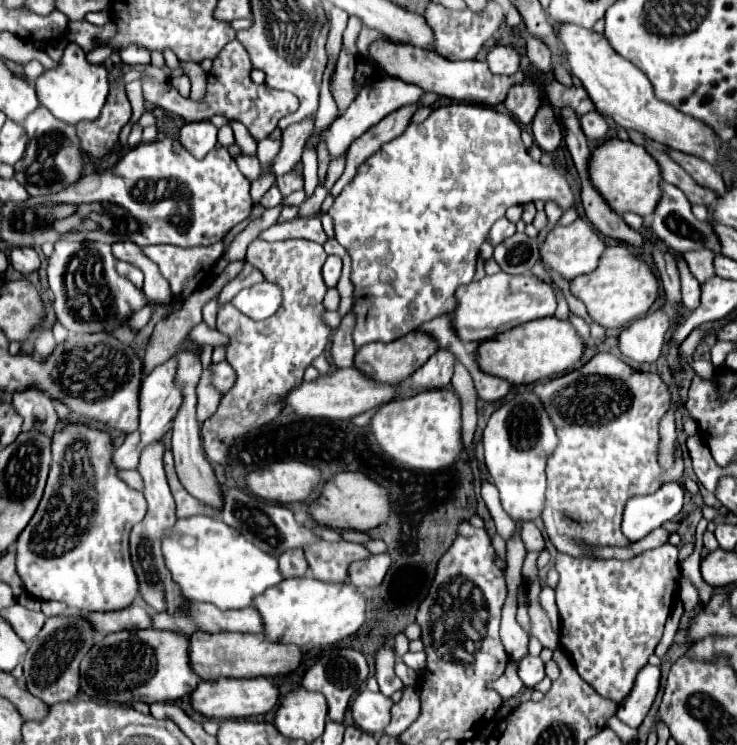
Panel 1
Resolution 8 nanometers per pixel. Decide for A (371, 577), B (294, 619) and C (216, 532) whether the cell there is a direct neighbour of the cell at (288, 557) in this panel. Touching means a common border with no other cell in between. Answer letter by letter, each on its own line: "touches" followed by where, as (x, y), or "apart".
A: apart
B: touches (296, 577)
C: touches (279, 569)

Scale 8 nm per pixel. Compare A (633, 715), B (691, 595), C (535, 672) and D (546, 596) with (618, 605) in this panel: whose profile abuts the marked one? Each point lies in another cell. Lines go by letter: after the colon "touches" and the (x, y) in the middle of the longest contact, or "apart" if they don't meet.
A: touches (632, 685)
B: touches (678, 588)
C: apart
D: touches (558, 610)

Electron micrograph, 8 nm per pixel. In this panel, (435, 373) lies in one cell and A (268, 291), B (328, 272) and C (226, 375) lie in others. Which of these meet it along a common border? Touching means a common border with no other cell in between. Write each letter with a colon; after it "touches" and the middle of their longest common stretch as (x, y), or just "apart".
A: apart
B: apart
C: apart

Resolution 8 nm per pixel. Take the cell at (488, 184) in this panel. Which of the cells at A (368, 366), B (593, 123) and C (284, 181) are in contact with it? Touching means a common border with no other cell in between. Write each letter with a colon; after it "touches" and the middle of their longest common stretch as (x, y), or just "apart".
A: touches (384, 341)
B: apart
C: apart

